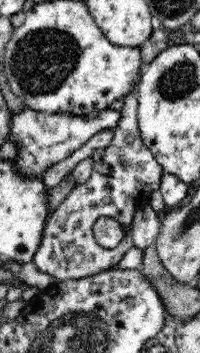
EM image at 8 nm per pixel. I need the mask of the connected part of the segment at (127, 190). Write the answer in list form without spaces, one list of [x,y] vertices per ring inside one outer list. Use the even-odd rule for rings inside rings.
[[[131,88],[122,98],[119,122],[112,129],[114,136],[101,159],[95,162],[89,180],[76,185],[66,199],[45,220],[40,243],[32,261],[38,270],[55,276],[57,281],[85,278],[116,264],[134,246],[131,227],[139,210],[148,205],[151,192],[160,188],[164,169],[148,148],[143,146],[137,122],[138,100]],[[99,218],[117,221],[124,235],[115,248],[103,248],[94,237],[93,226]]]

